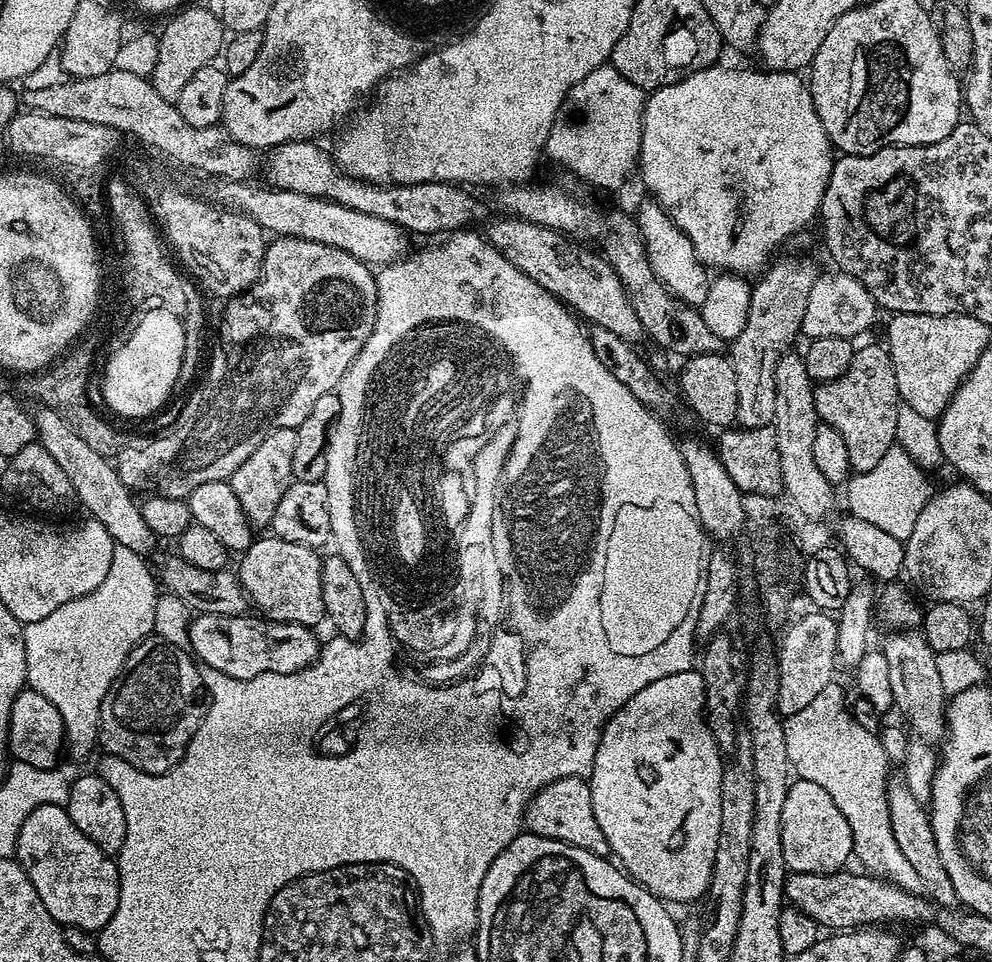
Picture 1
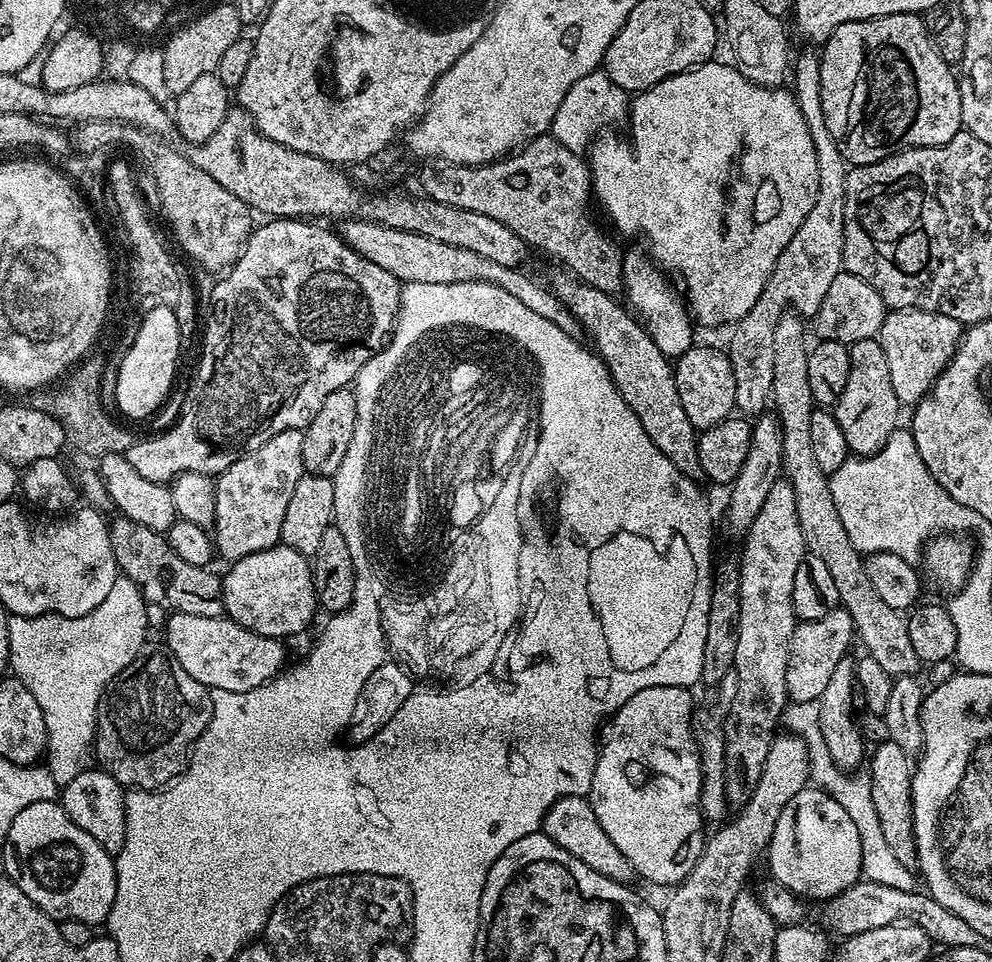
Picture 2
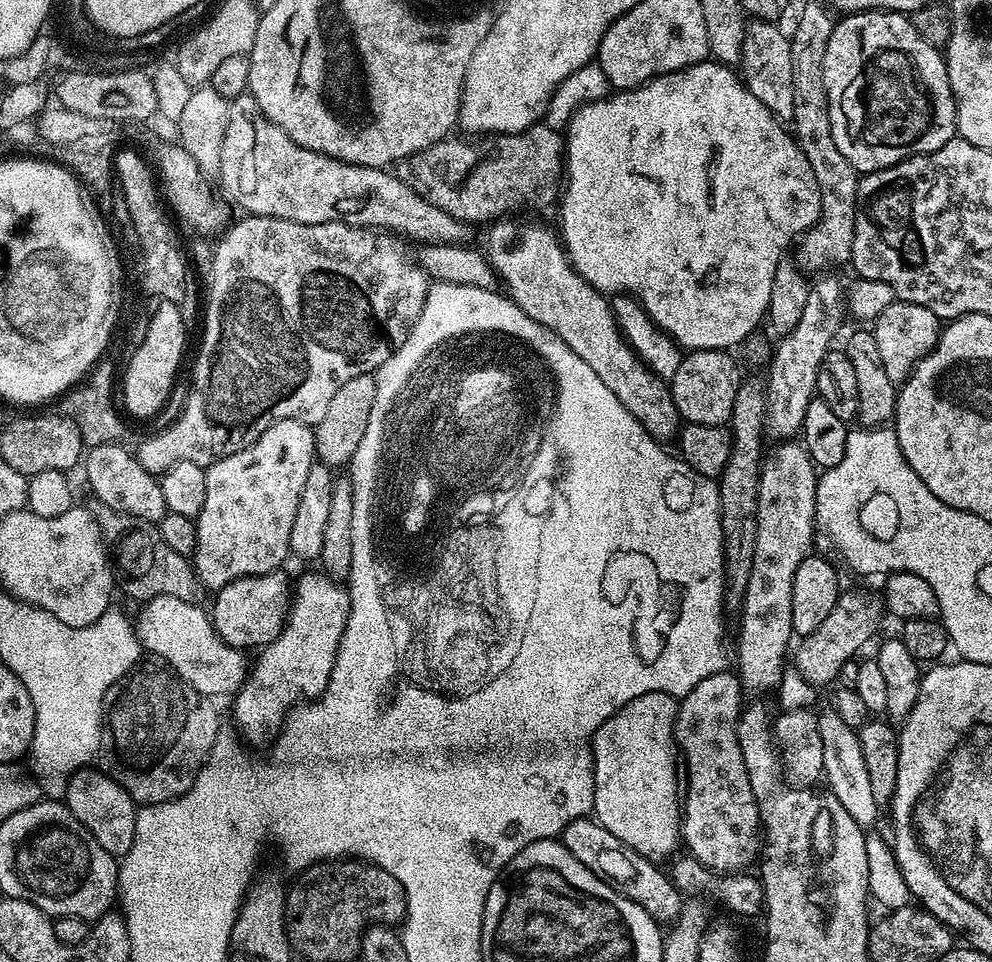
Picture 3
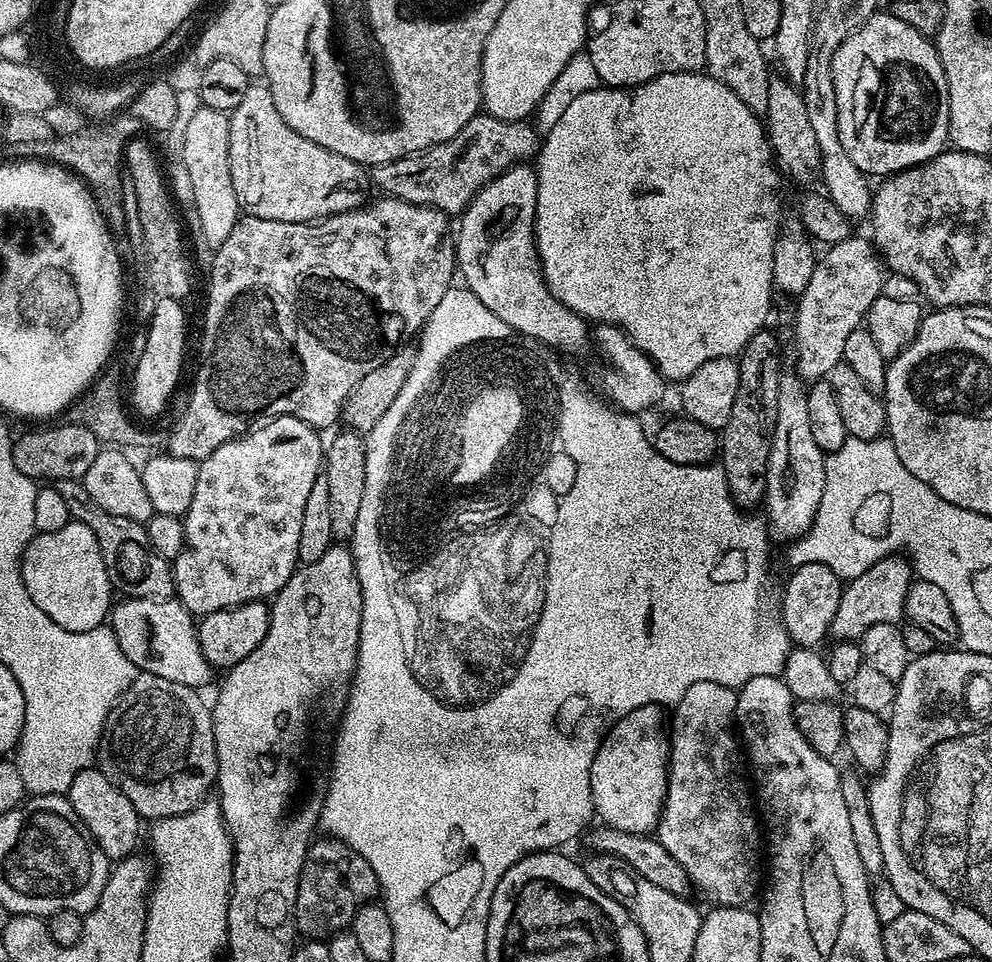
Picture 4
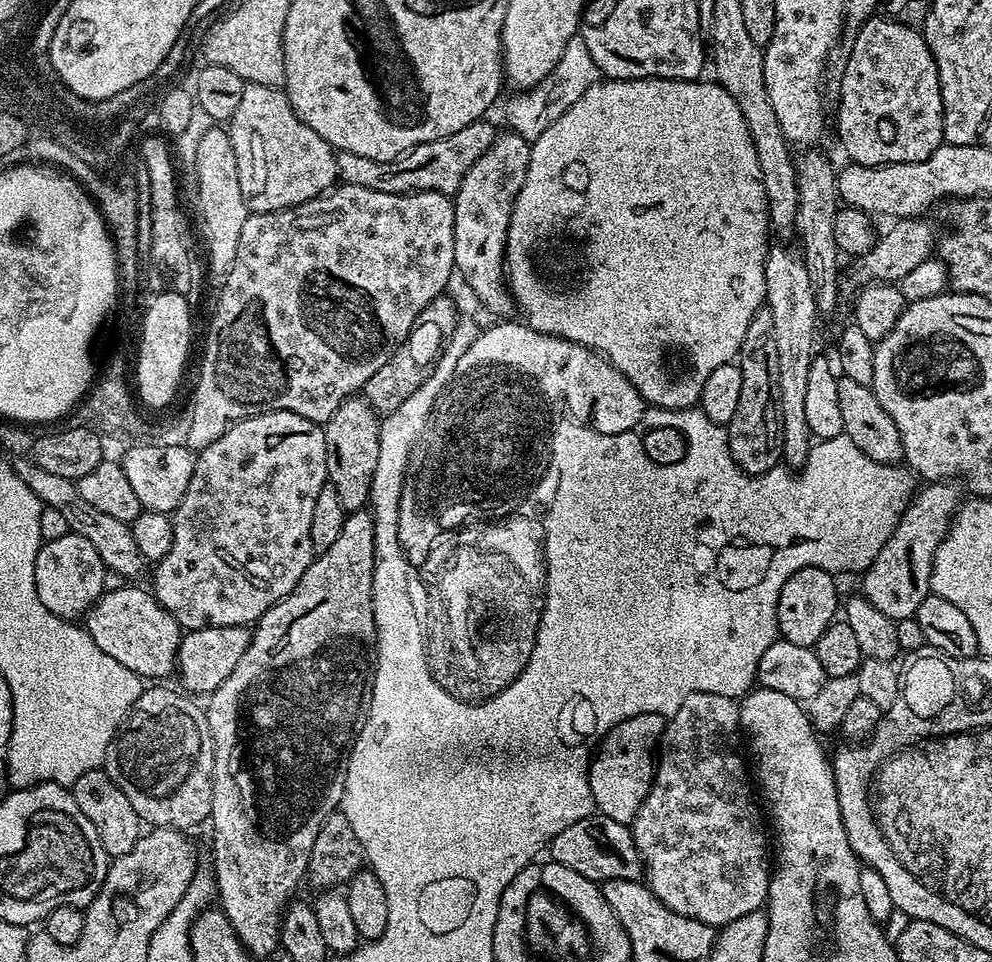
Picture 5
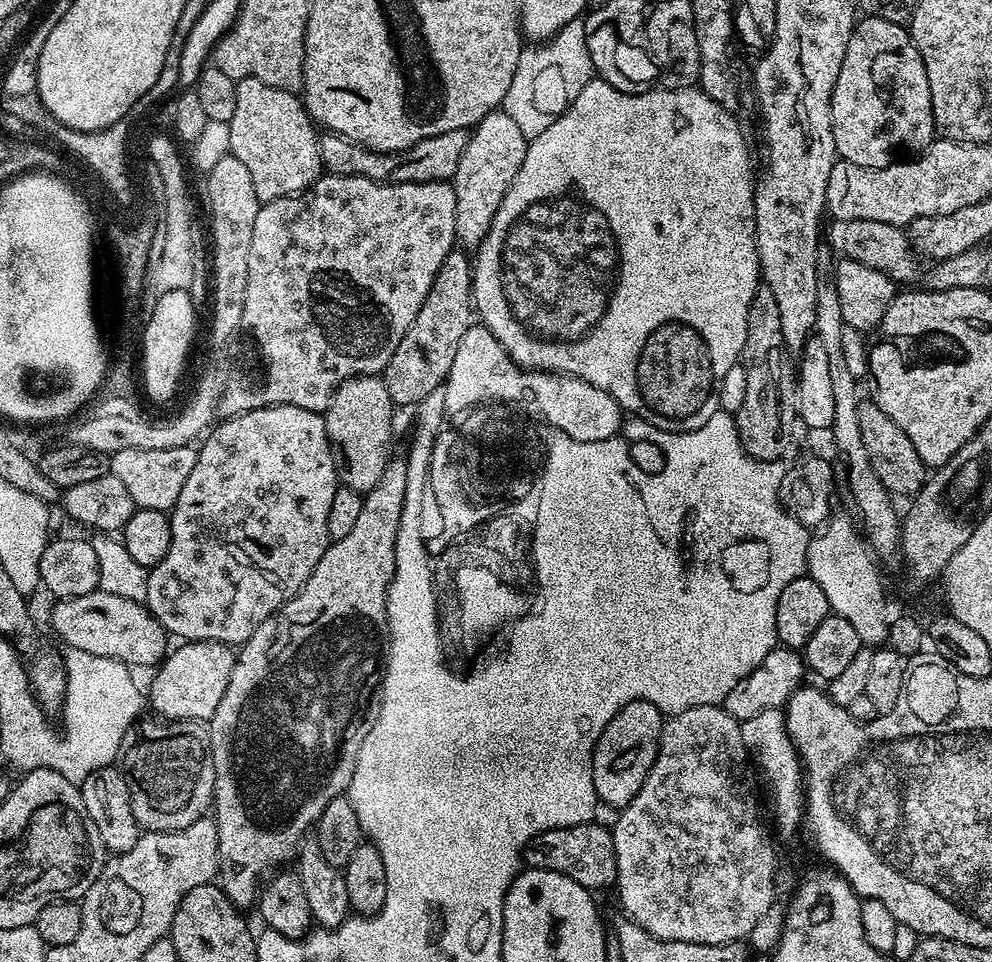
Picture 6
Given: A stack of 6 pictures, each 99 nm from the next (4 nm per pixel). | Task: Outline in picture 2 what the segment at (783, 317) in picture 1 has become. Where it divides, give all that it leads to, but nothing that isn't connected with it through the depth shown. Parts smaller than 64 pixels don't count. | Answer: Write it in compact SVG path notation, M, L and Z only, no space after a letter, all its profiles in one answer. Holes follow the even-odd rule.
M812 52L802 53L797 60L795 57L790 72L790 91L796 97L798 110L802 110L806 130L810 130L814 154L818 154L818 198L814 198L814 206L810 214L806 214L806 222L798 226L798 234L794 234L786 250L778 254L778 262L762 294L758 294L758 302L754 302L748 313L736 321L731 329L732 341L726 345L730 366L734 370L735 411L748 418L761 415L772 398L774 329L778 327L778 322L789 310L801 318L815 317L818 306L822 306L822 298L826 298L826 290L830 290L834 278L838 278L844 266L844 199L849 165L830 134L830 126L826 126L826 114L822 114L820 57Z

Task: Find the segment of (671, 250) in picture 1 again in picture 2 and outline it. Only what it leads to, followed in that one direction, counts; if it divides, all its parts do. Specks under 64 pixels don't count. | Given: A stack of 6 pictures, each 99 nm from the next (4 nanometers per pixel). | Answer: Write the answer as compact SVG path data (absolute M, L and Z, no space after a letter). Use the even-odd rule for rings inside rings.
M628 252L624 257L624 292L631 311L642 321L644 329L651 334L654 344L664 356L678 358L693 347L692 328L694 320L682 295L681 289L671 284L669 277L654 263L651 255L644 252Z

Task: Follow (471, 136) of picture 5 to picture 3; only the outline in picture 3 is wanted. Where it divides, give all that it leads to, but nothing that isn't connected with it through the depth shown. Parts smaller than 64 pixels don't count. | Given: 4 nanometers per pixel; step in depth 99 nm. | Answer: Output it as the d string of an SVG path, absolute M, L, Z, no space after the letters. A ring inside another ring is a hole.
M541 122L521 132L488 134L473 139L476 140L473 144L468 140L452 139L439 140L434 146L415 152L407 160L397 163L395 176L404 180L414 194L438 206L438 210L446 210L446 214L472 226L499 221L505 214L516 214L512 212L519 208L548 208L552 203L552 207L557 203L562 192L562 177L566 172L566 140L557 129Z

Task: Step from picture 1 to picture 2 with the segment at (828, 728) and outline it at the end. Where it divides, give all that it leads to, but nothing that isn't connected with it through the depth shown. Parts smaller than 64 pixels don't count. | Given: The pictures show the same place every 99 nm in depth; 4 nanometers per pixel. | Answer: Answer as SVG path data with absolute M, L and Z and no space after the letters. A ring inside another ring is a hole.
M790 702L784 708L782 724L791 735L801 736L808 747L808 774L811 783L815 787L823 788L831 794L836 801L850 814L854 826L858 826L858 842L862 842L862 866L860 867L863 879L870 882L878 882L880 886L890 886L893 890L917 891L918 876L911 868L907 868L898 862L897 855L890 850L890 845L885 841L885 835L881 831L881 823L878 822L877 811L874 810L873 799L871 798L871 786L869 777L862 774L851 780L849 773L839 768L830 758L830 750L826 750L826 742L822 738L822 730L819 722L820 702Z

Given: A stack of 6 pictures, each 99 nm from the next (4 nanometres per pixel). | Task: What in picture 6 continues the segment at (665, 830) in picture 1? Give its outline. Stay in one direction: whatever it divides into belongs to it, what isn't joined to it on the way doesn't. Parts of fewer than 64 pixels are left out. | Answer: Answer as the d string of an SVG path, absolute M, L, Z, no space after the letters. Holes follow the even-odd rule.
M635 700L622 706L622 710L610 718L592 752L594 790L601 805L609 804L613 810L625 808L634 794L642 790L642 782L646 782L646 774L650 774L650 766L656 760L665 719L658 706L645 700Z

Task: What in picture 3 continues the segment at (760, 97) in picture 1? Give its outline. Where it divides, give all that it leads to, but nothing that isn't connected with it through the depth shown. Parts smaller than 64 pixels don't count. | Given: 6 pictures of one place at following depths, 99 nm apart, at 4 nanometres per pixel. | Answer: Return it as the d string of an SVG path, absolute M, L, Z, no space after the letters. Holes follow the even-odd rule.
M705 62L703 64L692 64L689 68L683 68L681 72L667 72L665 76L658 76L655 80L650 80L646 84L640 85L638 88L630 88L627 90L617 91L615 94L609 94L603 100L595 100L590 104L583 104L582 107L572 115L572 119L568 121L566 129L566 183L562 188L562 199L559 201L560 208L560 232L563 247L566 249L566 255L575 268L576 273L585 280L591 288L598 289L599 292L605 294L631 294L643 304L644 309L648 312L650 319L654 321L656 326L663 332L667 332L681 349L695 350L697 348L718 348L721 350L732 350L743 345L744 340L753 335L757 331L756 328L767 317L768 303L770 302L770 286L774 286L774 270L778 270L780 261L785 259L788 246L800 237L809 228L813 228L816 219L820 217L820 191L818 190L818 178L814 178L814 170L810 166L810 162L806 162L806 154L802 154L802 150L796 145L795 135L781 121L777 120L776 115L770 110L766 110L766 106L762 106L762 102L758 102L758 98L754 98L754 94L750 94L748 87L744 85L743 79L739 75L736 76L731 67L727 64L719 62Z

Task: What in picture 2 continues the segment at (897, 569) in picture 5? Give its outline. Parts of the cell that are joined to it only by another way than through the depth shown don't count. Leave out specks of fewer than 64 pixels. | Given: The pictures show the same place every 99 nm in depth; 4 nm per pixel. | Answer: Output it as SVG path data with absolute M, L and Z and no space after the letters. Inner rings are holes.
M842 606L830 610L830 614L824 615L817 620L801 620L797 623L794 630L794 638L790 642L790 658L786 662L786 690L788 691L789 701L792 702L810 702L819 700L822 690L826 690L826 685L830 683L830 678L834 670L838 667L838 662L849 655L852 640L854 644L854 633L856 623L850 618L850 614Z

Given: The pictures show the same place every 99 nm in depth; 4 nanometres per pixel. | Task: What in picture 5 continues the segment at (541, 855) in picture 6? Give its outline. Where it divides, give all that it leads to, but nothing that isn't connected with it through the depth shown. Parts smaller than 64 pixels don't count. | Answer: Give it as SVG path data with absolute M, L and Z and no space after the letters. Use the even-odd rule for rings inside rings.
M599 814L582 818L582 822L562 830L549 844L548 854L553 863L574 870L587 880L640 880L644 876L644 861L640 859L631 827Z

